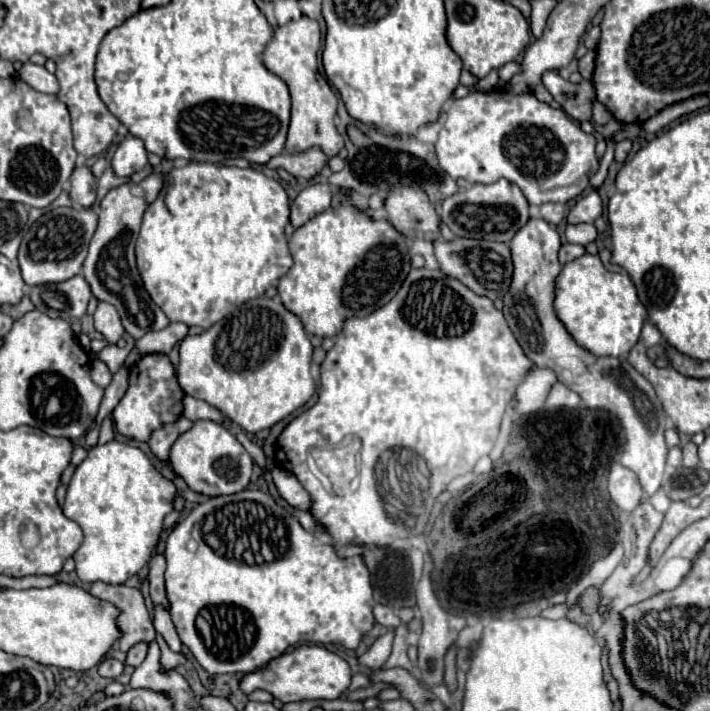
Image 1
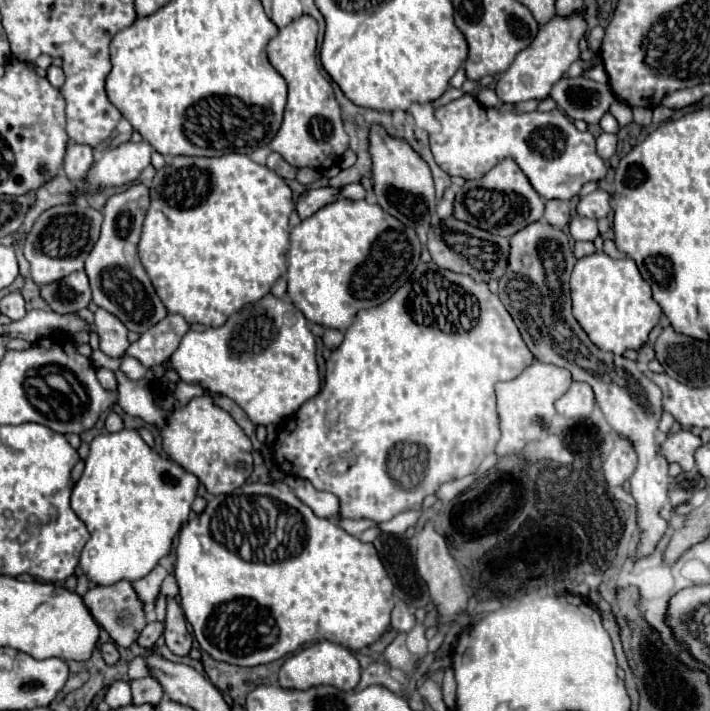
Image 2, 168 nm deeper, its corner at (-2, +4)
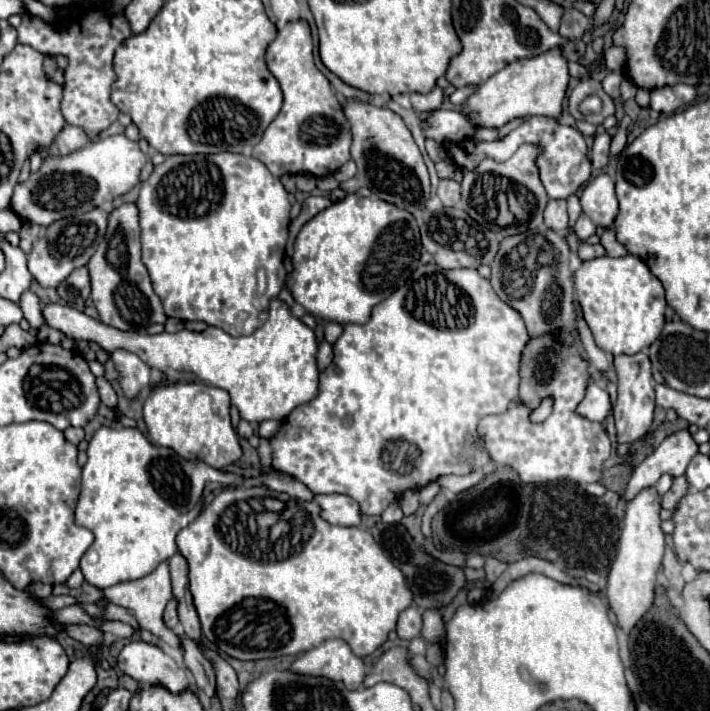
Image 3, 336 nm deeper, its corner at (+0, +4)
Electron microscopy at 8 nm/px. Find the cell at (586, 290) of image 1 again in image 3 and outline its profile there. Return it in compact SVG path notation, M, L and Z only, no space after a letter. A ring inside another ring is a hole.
M633 255L625 257L595 257L583 261L575 271L575 291L583 311L583 319L589 325L599 349L611 355L633 355L649 347L665 325L665 291L645 263Z

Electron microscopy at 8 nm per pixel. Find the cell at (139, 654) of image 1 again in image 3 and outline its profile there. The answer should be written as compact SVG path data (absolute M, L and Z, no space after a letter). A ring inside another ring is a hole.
M171 599L165 607L165 613L163 613L163 623L169 627L169 629L179 629L179 619L177 619L177 601Z

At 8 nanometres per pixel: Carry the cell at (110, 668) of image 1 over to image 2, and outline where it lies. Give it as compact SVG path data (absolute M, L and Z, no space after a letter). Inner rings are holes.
M107 641L107 643L101 645L101 655L103 655L105 663L109 663L109 665L113 665L113 663L119 661L119 651L117 651L115 643L111 643L111 641Z

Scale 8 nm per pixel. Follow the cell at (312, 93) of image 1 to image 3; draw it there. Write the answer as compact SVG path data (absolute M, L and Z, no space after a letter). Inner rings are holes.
M305 19L287 23L267 47L267 67L279 81L285 99L261 143L253 147L253 157L265 163L275 177L285 173L311 173L315 177L323 177L335 173L351 159L349 121L331 91L327 77L315 67L311 49L311 29Z

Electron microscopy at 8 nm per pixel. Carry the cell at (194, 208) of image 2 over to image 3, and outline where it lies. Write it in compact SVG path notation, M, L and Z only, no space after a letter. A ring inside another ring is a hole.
M217 153L217 155L169 155L161 165L157 165L151 173L151 177L141 183L141 193L137 199L139 207L139 225L141 225L141 259L149 271L151 283L155 293L161 297L167 317L175 317L181 321L205 321L207 325L221 327L229 335L251 335L263 321L265 311L271 299L279 295L279 291L285 285L284 258L286 255L287 239L289 239L289 193L279 181L279 177L271 175L269 169L255 157L247 155L229 155L229 153ZM257 269L265 269L267 273L267 289L265 295L257 295Z

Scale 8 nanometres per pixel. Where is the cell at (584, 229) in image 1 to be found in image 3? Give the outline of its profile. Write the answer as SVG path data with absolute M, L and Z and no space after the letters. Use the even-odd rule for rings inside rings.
M581 213L581 217L577 219L577 223L575 223L575 233L577 233L577 237L581 239L581 241L585 241L587 237L591 237L593 233L595 233L595 223L585 215L585 213Z

